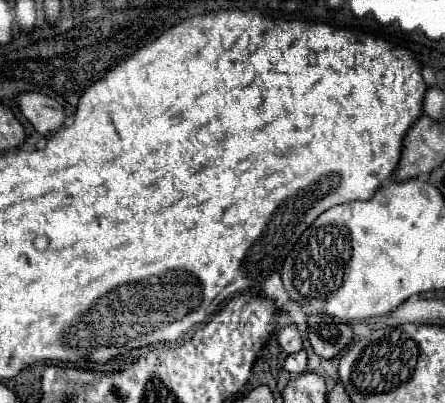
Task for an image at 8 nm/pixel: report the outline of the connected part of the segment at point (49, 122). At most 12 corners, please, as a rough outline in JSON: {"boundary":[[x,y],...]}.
{"boundary":[[34,91],[16,103],[40,135],[64,123],[64,109]]}

